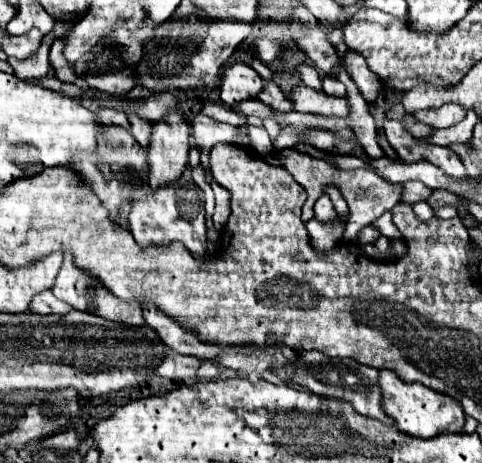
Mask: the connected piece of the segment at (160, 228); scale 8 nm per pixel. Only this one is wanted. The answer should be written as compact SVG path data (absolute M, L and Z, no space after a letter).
M132 179L132 185L134 185L132 193L134 207L128 221L138 245L150 247L150 245L182 243L196 261L204 263L210 259L206 225L204 225L204 193L196 185L180 181L176 187L170 185L170 189L164 189L162 193L150 193L136 179Z

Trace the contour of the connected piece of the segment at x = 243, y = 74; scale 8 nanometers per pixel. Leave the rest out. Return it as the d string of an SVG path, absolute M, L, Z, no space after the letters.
M234 63L224 69L220 83L220 99L226 107L238 105L244 97L256 97L264 89L260 75L246 63Z

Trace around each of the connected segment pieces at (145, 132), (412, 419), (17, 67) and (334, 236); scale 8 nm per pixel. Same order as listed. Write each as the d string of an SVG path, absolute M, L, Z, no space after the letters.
M128 117L130 119L130 133L134 135L134 139L140 143L140 145L148 145L150 143L150 121L147 119L140 119L140 117Z
M380 371L380 385L384 389L384 409L390 413L390 417L396 419L398 429L406 435L420 437L420 439L432 439L444 433L462 433L466 423L466 413L462 409L462 403L454 397L428 389L422 383L404 383L400 381L392 371Z
M44 37L40 51L34 55L34 59L26 59L26 61L18 61L16 57L8 57L8 63L14 69L14 75L22 81L34 81L34 79L44 79L50 73L50 63L48 63L48 51L50 51L52 39Z
M310 219L306 221L306 229L310 233L310 243L314 249L332 249L340 239L342 239L342 231L344 231L344 223L340 219L336 219L336 223L332 227L316 221L316 219Z

